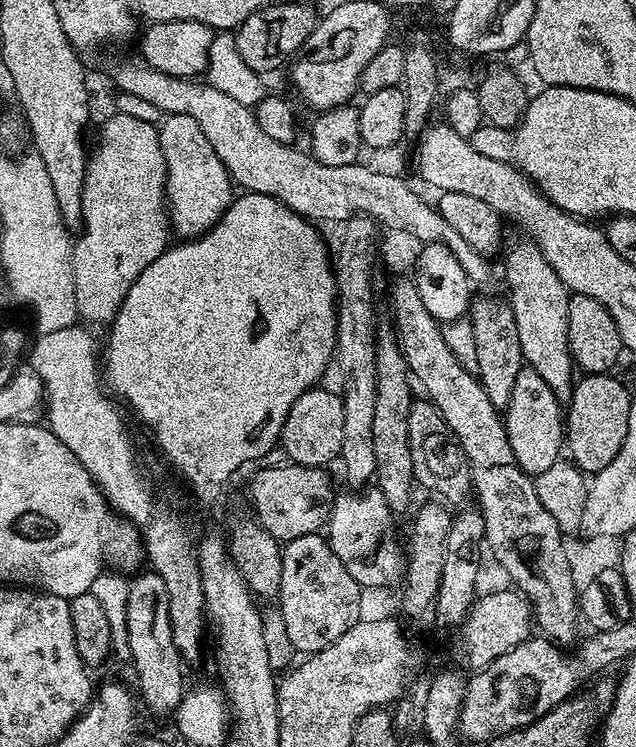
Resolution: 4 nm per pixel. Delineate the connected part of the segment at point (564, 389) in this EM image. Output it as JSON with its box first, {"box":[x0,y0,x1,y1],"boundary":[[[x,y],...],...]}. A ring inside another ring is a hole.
{"box":[503,238,574,402],"boundary":[[[530,238],[516,240],[503,253],[504,276],[508,279],[507,303],[512,305],[514,322],[518,326],[518,342],[522,342],[522,354],[527,367],[533,368],[546,382],[557,401],[566,402],[574,387],[574,361],[568,349],[570,326],[570,293],[554,274],[554,266],[546,262],[542,250]]]}

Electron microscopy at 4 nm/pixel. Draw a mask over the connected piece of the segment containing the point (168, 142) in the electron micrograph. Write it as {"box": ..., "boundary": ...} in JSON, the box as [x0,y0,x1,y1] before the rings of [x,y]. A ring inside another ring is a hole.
{"box":[159,114,234,238],"boundary":[[[186,114],[165,115],[159,121],[164,165],[168,171],[164,194],[170,228],[180,238],[195,238],[212,229],[232,205],[234,185],[224,163],[214,154],[210,138],[202,134],[202,126]]]}

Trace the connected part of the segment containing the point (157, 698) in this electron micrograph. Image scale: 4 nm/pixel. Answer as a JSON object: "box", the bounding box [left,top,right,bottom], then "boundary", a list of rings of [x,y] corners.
{"box":[126,571,186,717],"boundary":[[[144,571],[131,577],[130,598],[126,602],[126,634],[132,655],[130,667],[136,671],[135,691],[138,696],[140,691],[139,699],[142,704],[144,699],[145,706],[154,715],[171,717],[186,691],[184,685],[186,666],[174,646],[174,634],[170,626],[170,606],[166,598],[166,582],[162,582],[162,578],[156,572]]]}

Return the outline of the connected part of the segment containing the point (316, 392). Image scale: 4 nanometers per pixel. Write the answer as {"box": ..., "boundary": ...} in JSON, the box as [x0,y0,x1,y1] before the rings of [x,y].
{"box":[278,386,344,468],"boundary":[[[317,386],[311,388],[309,392],[304,392],[302,394],[302,398],[298,398],[295,402],[290,406],[290,414],[286,414],[286,422],[282,426],[282,430],[280,431],[280,438],[278,441],[279,447],[282,449],[284,447],[284,452],[289,461],[294,464],[301,464],[302,466],[306,466],[307,468],[324,468],[328,466],[328,463],[331,460],[335,461],[337,457],[340,455],[340,451],[342,450],[342,429],[344,422],[344,397],[341,395],[339,391],[331,392],[330,389],[324,388],[325,386]]]}

